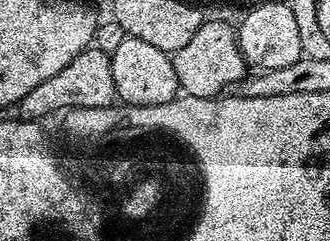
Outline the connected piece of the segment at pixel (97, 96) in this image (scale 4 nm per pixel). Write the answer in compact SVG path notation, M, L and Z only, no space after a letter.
M92 46L81 50L81 54L77 54L77 58L73 58L73 62L69 62L69 66L57 70L57 74L53 74L53 78L45 78L45 82L33 86L33 90L29 90L29 94L25 94L25 98L19 101L17 111L22 119L40 120L45 118L45 114L53 114L57 110L65 110L66 108L110 108L116 103L116 100L117 82L113 82L111 53L97 50Z

